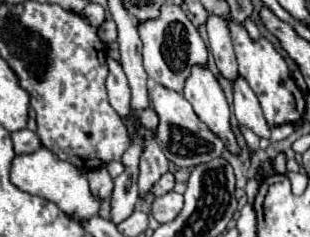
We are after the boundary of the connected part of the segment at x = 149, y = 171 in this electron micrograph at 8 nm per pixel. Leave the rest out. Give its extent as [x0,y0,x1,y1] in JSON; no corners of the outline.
[138,127,170,197]

